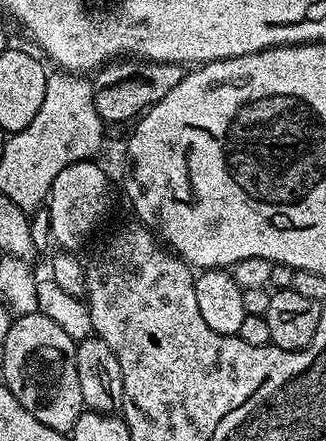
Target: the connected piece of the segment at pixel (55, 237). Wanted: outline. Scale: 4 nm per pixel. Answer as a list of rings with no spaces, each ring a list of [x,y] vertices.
[[[83,160],[70,164],[57,174],[51,186],[47,209],[52,241],[69,252],[77,250],[107,210],[107,193],[111,190],[111,182],[106,172],[95,163],[93,160]]]

